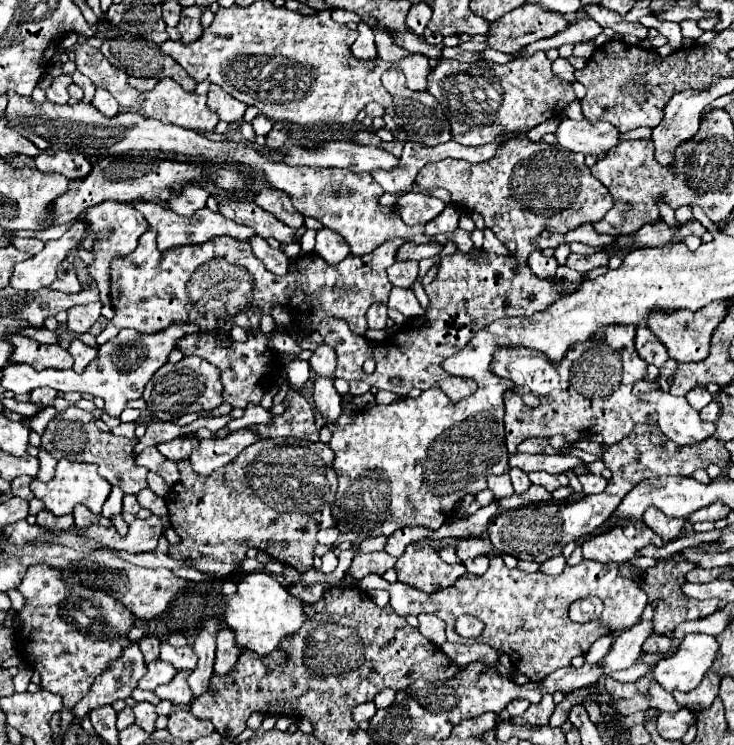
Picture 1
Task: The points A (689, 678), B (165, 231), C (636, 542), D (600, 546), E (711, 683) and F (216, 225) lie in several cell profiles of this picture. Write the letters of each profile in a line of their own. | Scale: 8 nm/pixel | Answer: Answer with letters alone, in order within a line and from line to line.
A
B F
C D
E

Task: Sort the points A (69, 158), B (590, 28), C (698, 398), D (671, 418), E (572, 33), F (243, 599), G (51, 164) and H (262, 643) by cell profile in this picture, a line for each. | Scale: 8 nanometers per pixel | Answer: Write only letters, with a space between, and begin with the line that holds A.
A G
B E
C
D
F H

